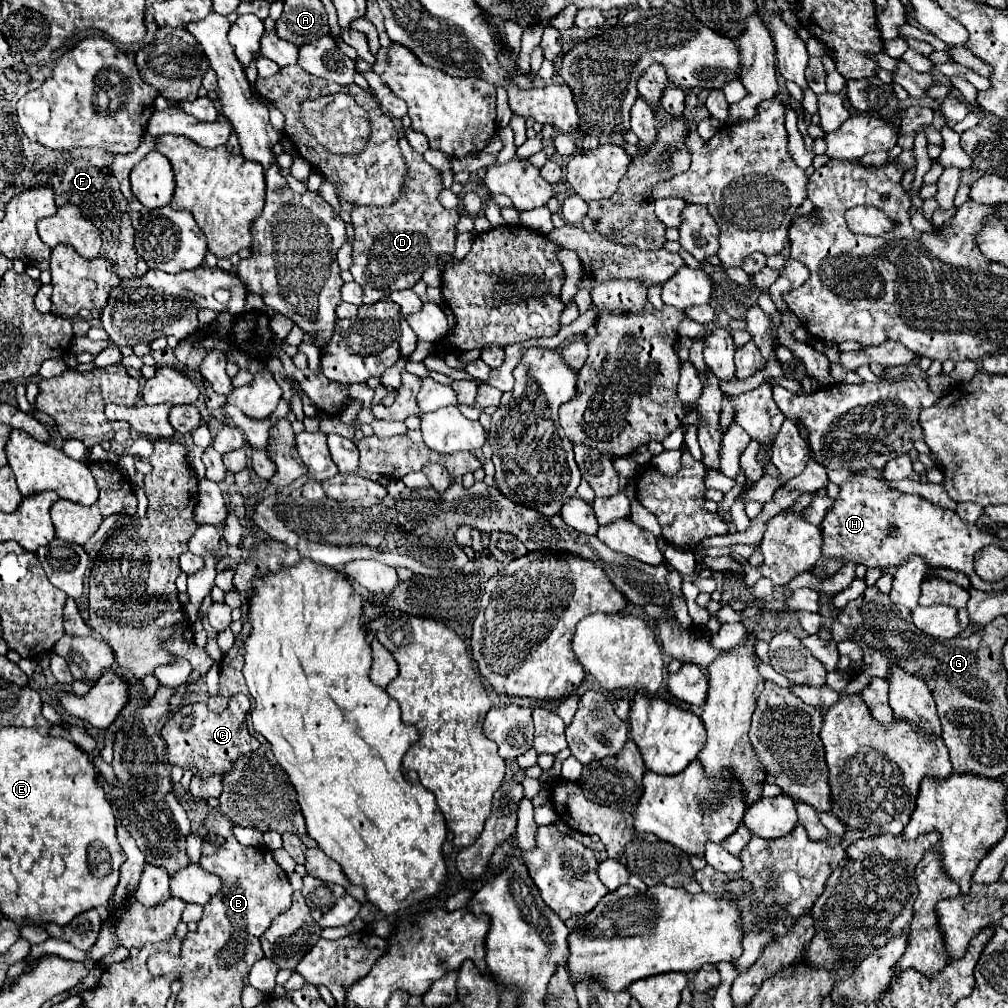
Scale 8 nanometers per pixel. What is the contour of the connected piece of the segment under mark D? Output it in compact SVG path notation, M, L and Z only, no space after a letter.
M400 139L400 149L402 155L406 157L406 165L410 165L410 181L406 183L406 193L402 201L386 207L386 209L370 209L370 207L354 207L352 211L352 225L354 225L354 245L352 245L352 267L350 273L354 275L354 281L362 285L364 289L364 303L376 303L382 297L388 297L392 291L398 289L410 289L414 287L420 279L422 273L428 267L436 267L438 259L442 255L452 255L454 245L456 245L456 223L460 219L458 211L450 211L440 205L438 195L444 189L442 185L442 175L438 169L434 169L430 163L424 161L420 153L416 153L408 139Z

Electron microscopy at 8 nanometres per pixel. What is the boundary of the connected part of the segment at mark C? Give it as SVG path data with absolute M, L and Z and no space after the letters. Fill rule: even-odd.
M244 693L230 697L228 709L220 715L212 713L204 703L180 707L174 713L174 717L170 717L164 723L164 727L160 731L160 735L164 737L164 741L168 745L168 761L182 765L182 767L190 767L194 773L202 773L202 777L208 777L218 771L228 771L232 761L236 761L244 753L256 751L260 747L258 739L248 733L248 723L246 723L248 711L250 711L250 701ZM184 717L194 719L190 729L182 729Z

